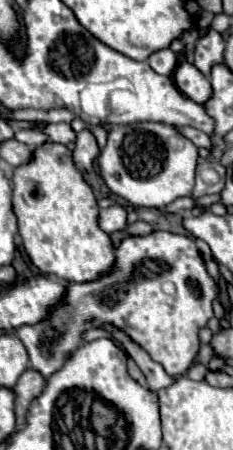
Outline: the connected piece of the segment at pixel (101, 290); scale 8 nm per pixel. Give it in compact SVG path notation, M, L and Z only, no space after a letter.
M153 231L149 235L127 235L119 247L115 249L115 263L109 273L97 277L95 281L85 283L67 283L63 299L49 311L49 315L35 325L21 325L17 329L17 337L21 337L27 353L29 367L49 379L57 373L69 355L83 343L83 333L89 329L101 329L105 325L113 325L127 333L127 337L145 349L153 361L161 363L169 375L185 375L195 355L199 351L199 329L207 325L213 317L211 301L217 299L217 285L209 277L205 263L197 251L197 245L191 237L169 233L169 231Z

